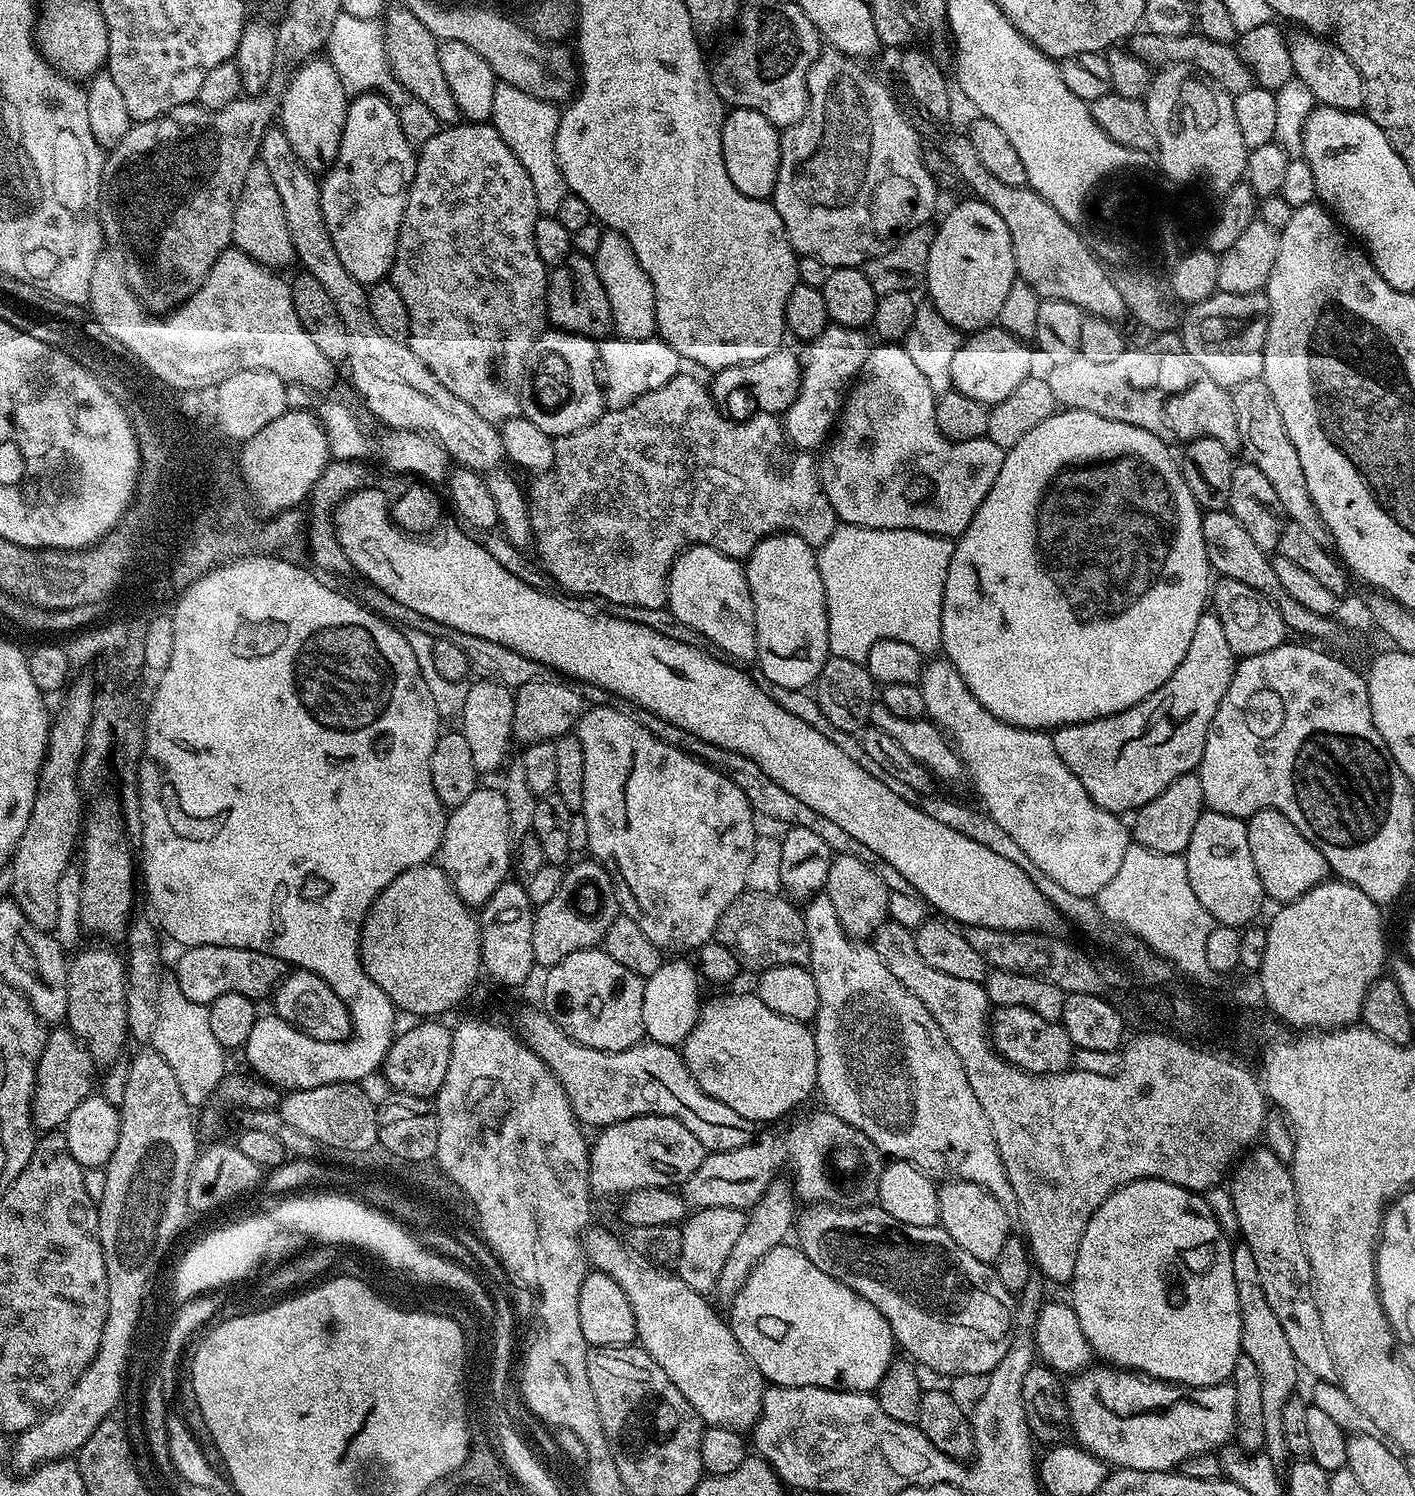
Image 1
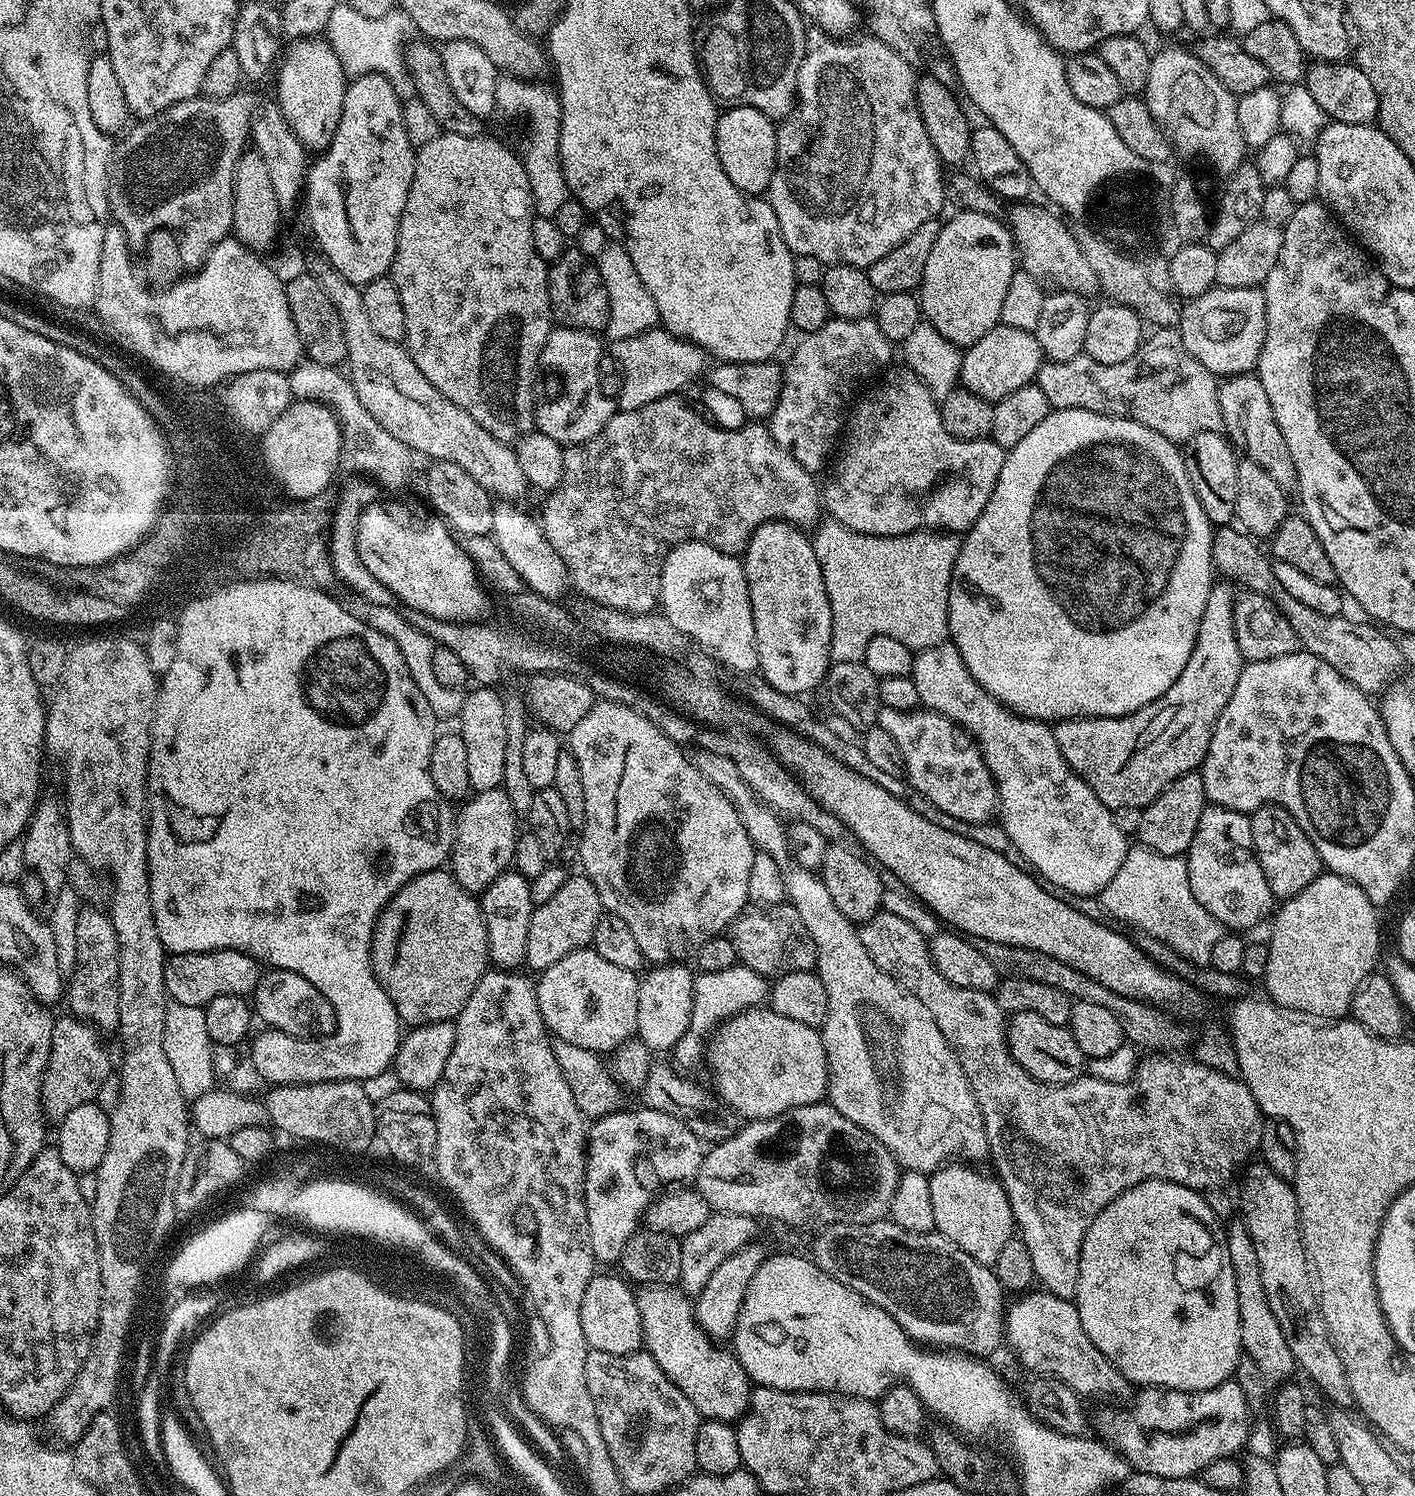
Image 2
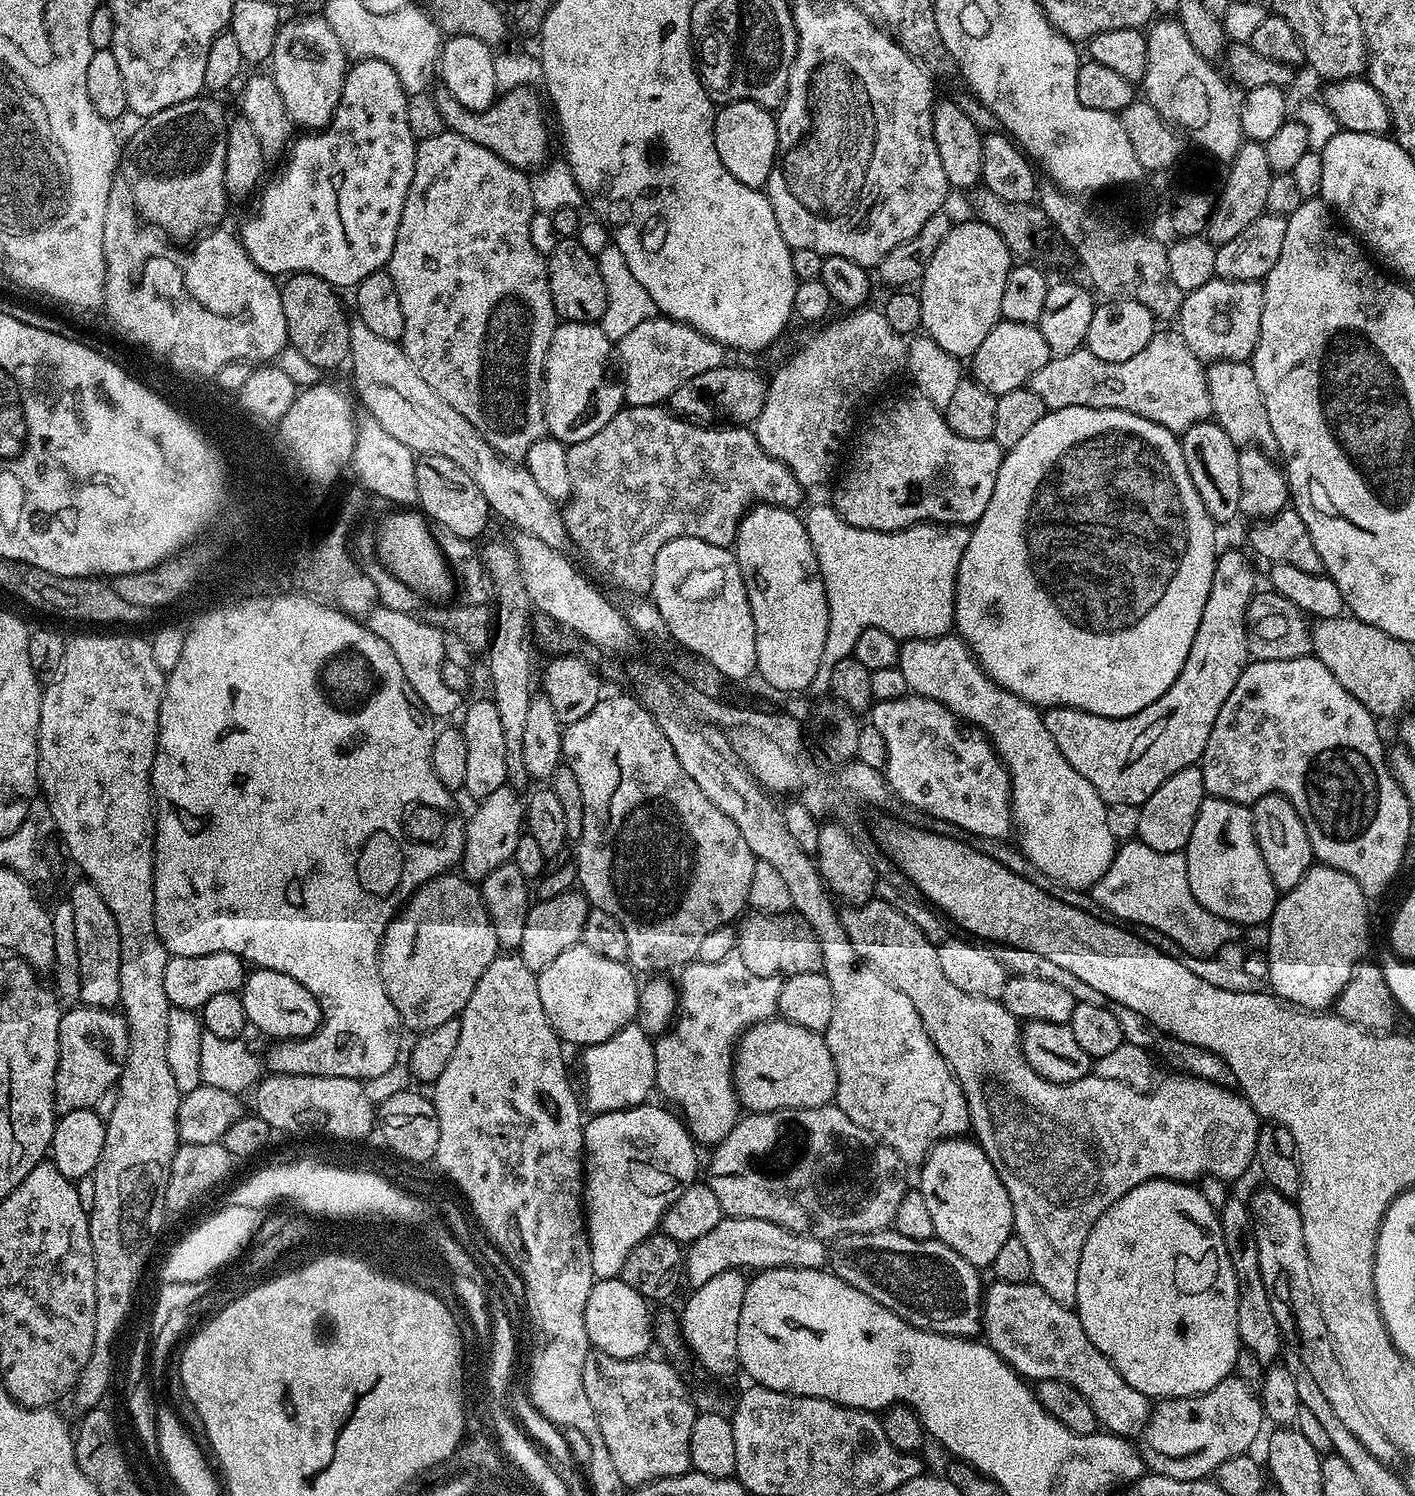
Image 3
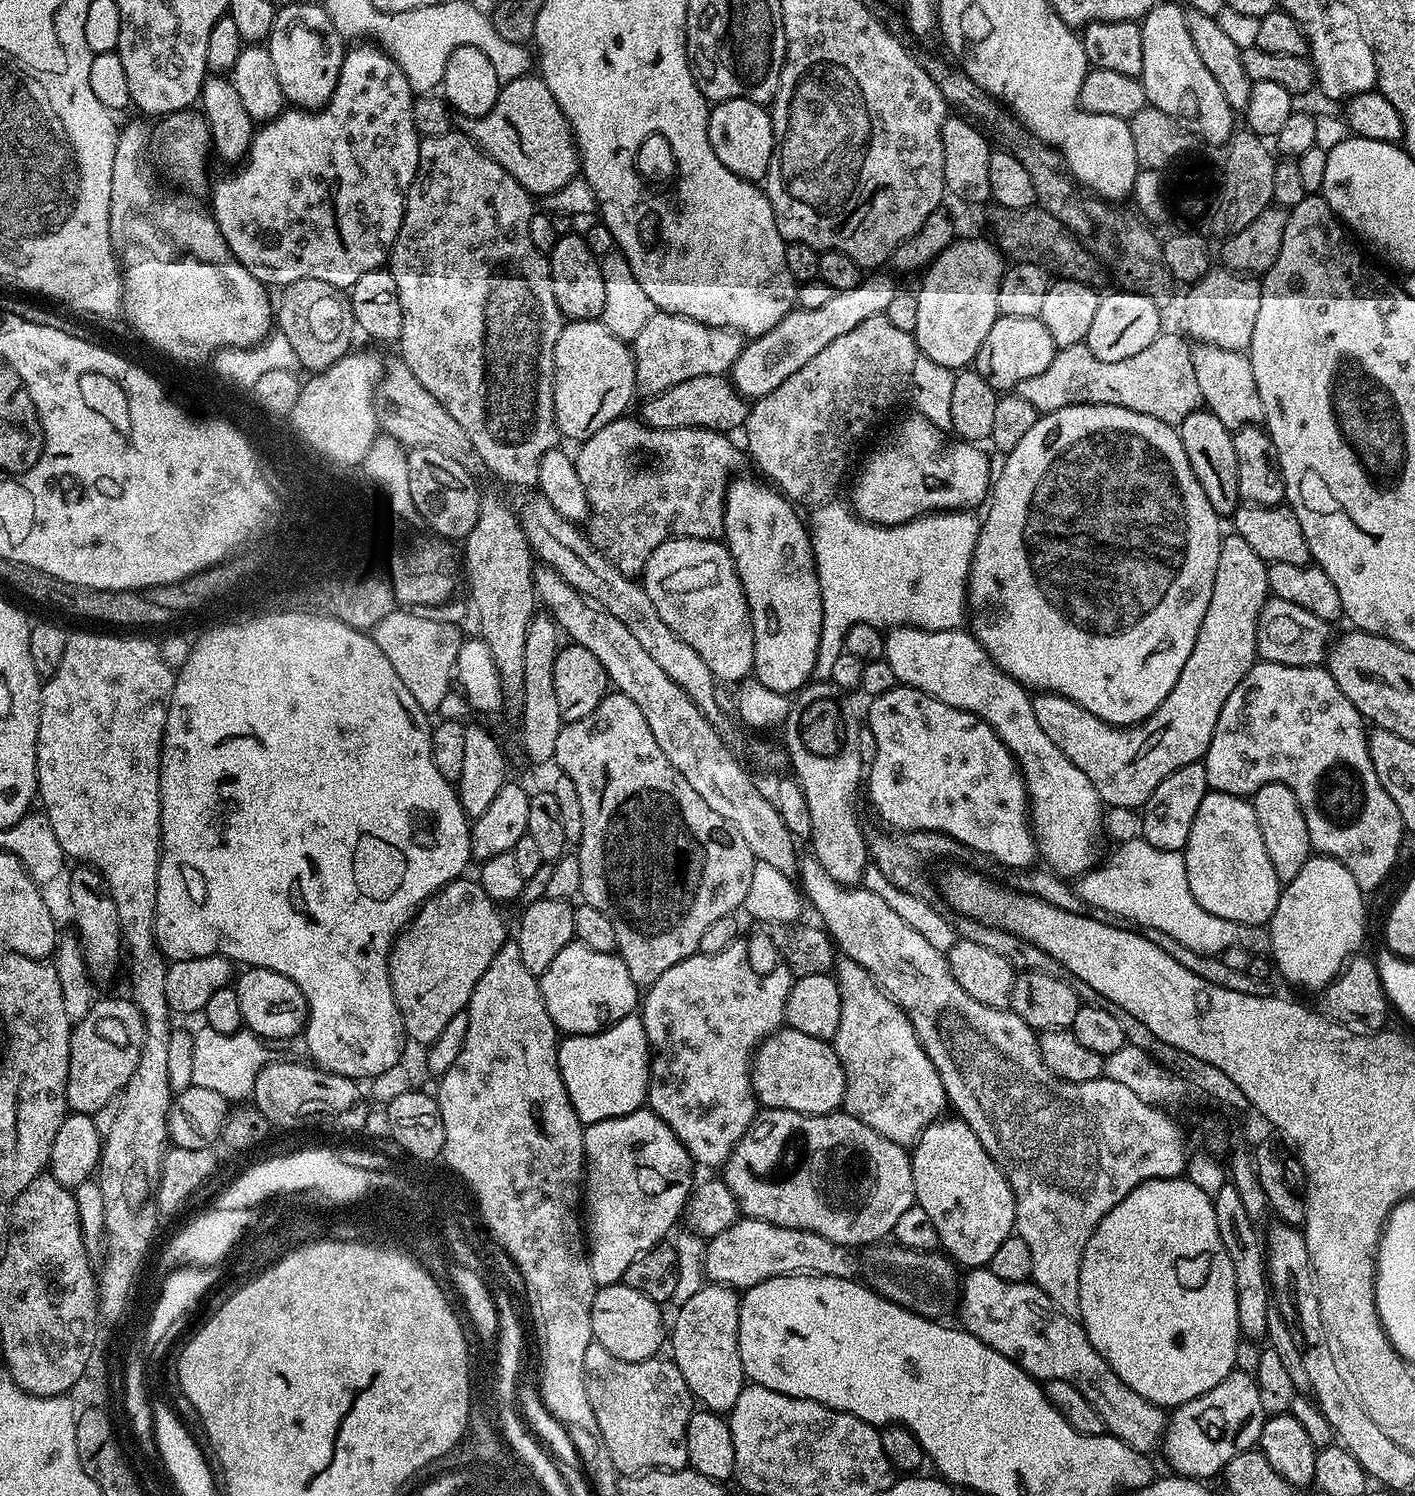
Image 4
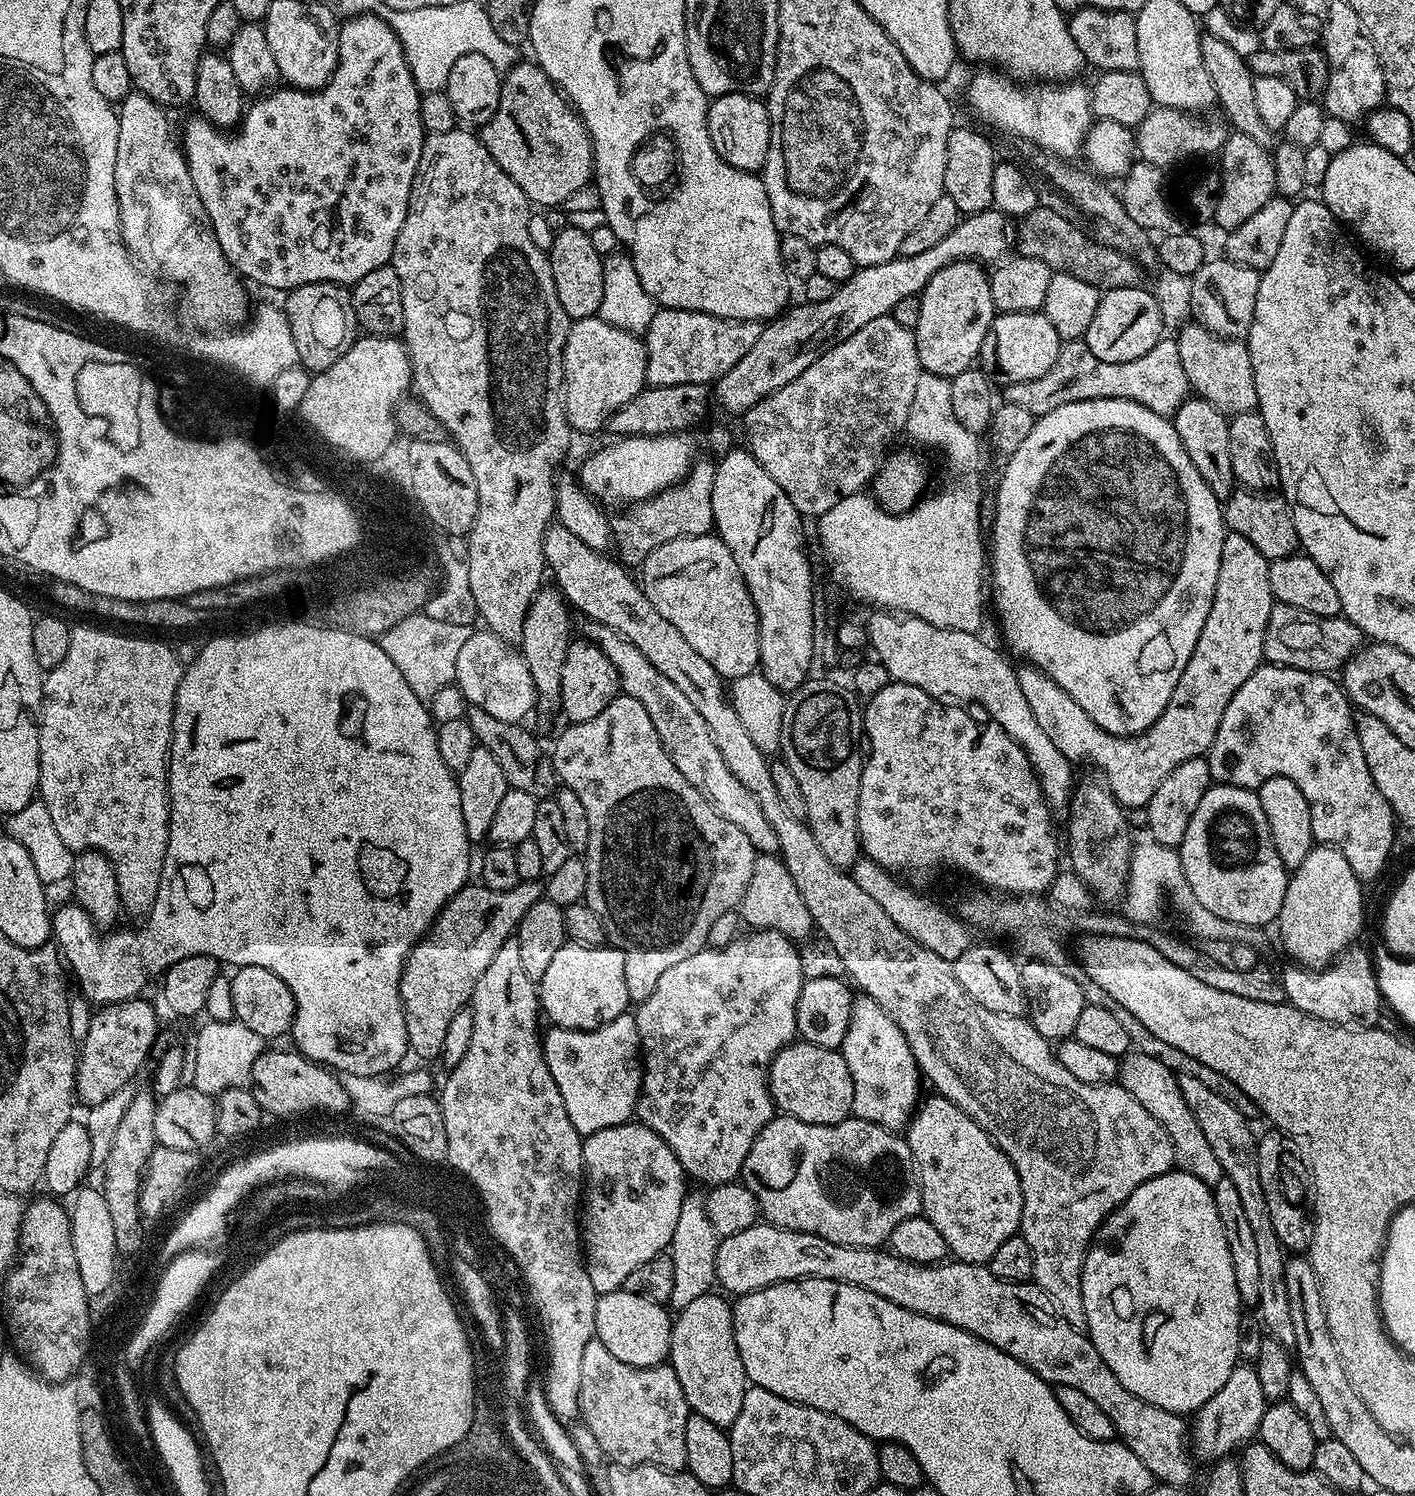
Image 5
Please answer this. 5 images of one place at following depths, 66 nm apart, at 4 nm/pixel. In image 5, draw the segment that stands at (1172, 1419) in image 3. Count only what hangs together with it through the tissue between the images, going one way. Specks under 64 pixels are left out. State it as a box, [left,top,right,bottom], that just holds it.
[1190,1367,1265,1462]

